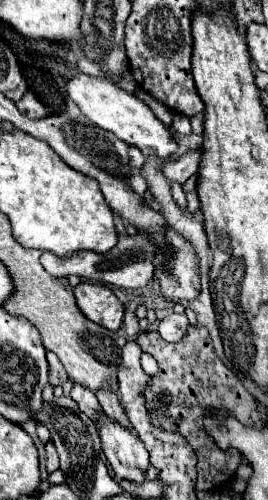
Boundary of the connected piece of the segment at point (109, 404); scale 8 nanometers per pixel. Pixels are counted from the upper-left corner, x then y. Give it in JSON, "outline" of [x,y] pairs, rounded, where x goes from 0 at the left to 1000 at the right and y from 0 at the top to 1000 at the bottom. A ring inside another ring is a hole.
{"outline":[[[362,784],[362,796],[369,796],[369,808],[377,808],[384,824],[392,824],[407,836],[422,836],[437,848],[451,848],[459,856],[474,856],[481,864],[511,868],[511,864],[496,860],[481,836],[466,832],[466,820],[459,820],[459,812],[451,812],[451,800],[444,800],[437,784]]]}

